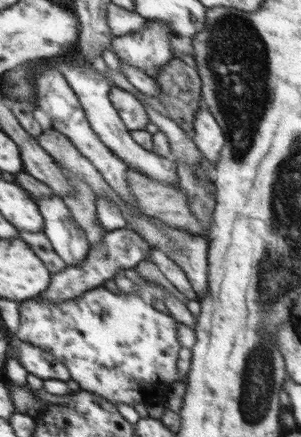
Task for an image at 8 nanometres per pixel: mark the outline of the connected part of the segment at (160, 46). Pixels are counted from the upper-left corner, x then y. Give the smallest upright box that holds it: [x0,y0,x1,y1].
[112,20,175,74]

